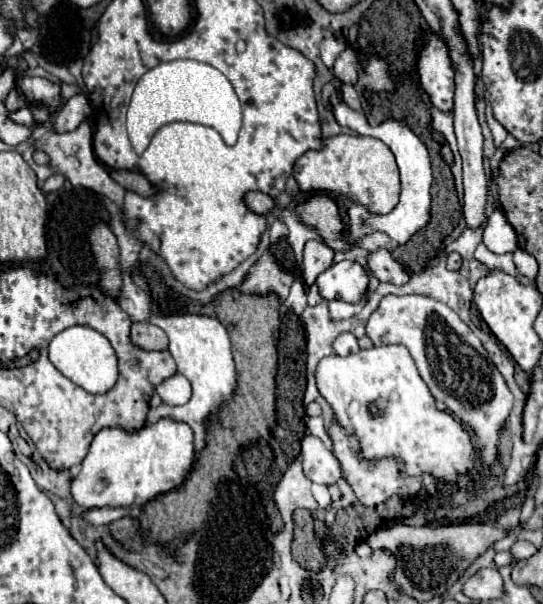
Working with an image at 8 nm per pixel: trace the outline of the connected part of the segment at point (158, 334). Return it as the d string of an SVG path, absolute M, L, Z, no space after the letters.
M134 322L130 330L130 338L136 346L144 350L166 350L168 338L162 328L150 324L150 322Z

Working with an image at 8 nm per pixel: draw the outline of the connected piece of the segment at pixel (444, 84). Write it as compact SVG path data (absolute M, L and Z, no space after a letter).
M434 32L426 34L426 46L418 56L418 76L432 104L442 112L450 112L454 104L454 70L446 44Z

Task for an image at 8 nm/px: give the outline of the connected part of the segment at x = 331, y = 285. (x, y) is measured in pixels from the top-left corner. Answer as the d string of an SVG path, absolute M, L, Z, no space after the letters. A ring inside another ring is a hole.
M344 260L324 270L316 284L324 300L360 302L362 294L368 290L368 272L360 264Z

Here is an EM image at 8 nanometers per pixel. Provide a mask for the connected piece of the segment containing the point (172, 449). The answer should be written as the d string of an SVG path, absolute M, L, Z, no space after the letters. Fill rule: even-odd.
M162 418L152 426L146 424L144 428L140 428L134 434L130 434L122 428L104 428L94 436L88 456L80 464L78 474L72 478L72 488L70 488L72 498L84 510L104 508L104 506L118 508L118 506L132 506L132 504L142 506L142 504L154 500L156 496L170 492L172 488L180 488L180 484L184 484L184 480L188 478L188 472L192 470L194 460L196 460L194 432L184 422Z

